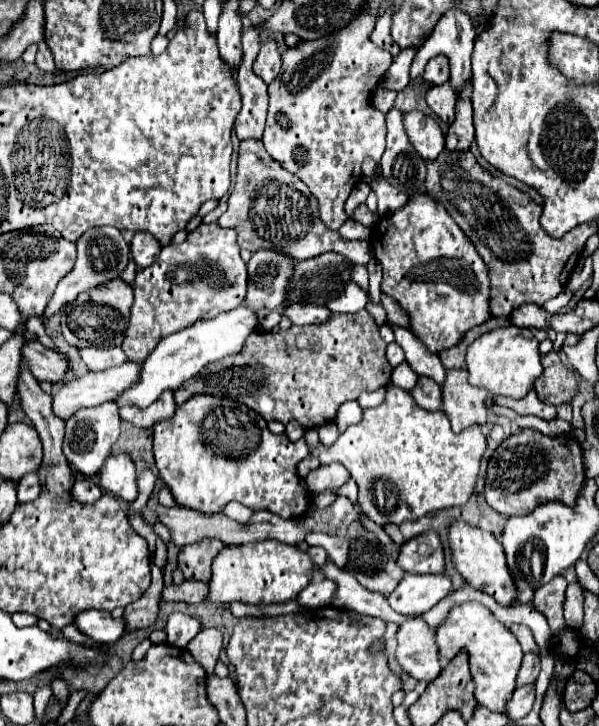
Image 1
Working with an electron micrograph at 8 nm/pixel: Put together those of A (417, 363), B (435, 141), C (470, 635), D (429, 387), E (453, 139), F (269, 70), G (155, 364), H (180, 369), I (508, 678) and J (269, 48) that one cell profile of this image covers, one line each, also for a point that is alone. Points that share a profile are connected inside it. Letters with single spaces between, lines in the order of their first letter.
A
B
C I
D
E
F J
G H

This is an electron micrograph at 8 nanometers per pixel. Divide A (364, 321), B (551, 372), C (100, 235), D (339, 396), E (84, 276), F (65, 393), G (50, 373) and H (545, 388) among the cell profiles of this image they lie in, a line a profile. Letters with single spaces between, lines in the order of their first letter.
A D
B H
C E
F
G

